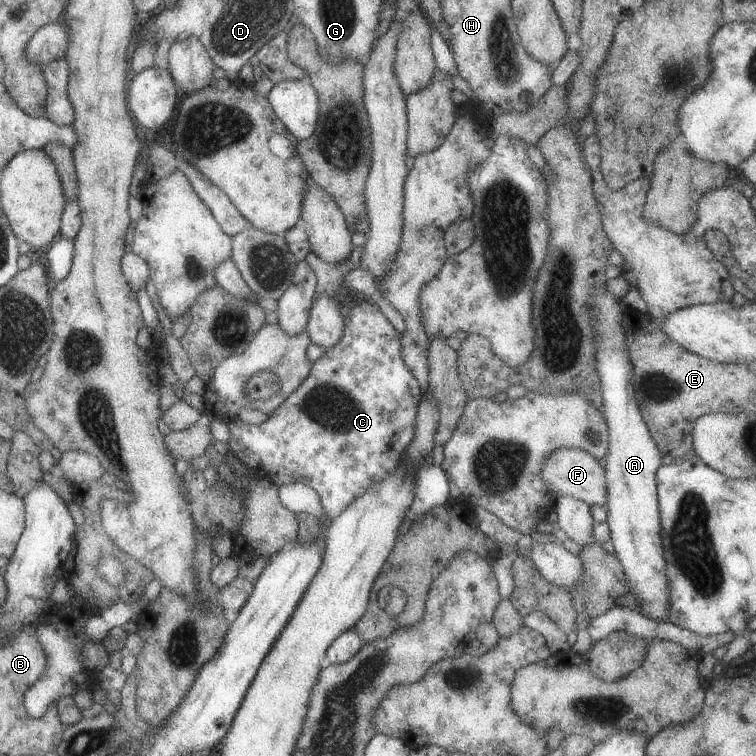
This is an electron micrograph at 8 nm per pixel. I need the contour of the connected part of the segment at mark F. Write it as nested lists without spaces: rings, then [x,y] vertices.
[[[558,448],[543,460],[541,478],[545,486],[557,495],[567,495],[597,506],[605,507],[607,504],[607,490],[605,488],[605,468],[603,463],[595,460],[584,450],[576,448]]]

